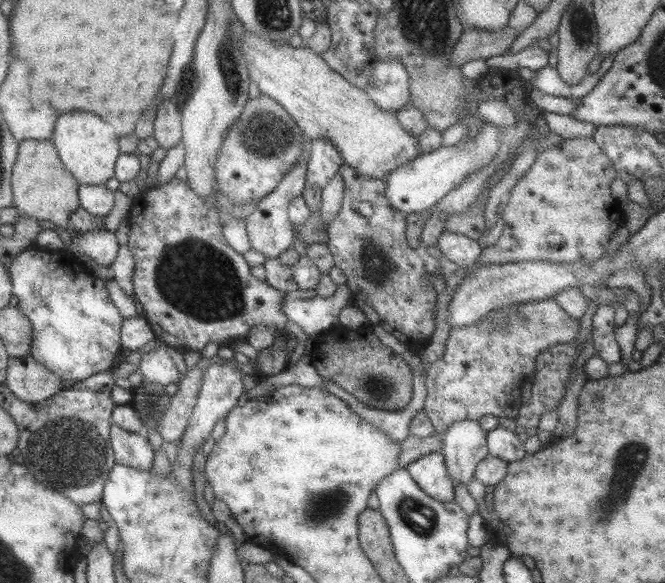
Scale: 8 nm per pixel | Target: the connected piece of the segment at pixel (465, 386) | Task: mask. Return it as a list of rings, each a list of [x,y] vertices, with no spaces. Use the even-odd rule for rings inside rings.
[[[552,297],[549,299],[533,301],[521,305],[521,307],[517,309],[515,317],[512,318],[512,322],[510,322],[510,324],[506,326],[506,330],[502,330],[502,328],[492,328],[492,326],[488,326],[487,324],[474,324],[470,327],[459,329],[455,328],[451,330],[449,336],[447,337],[447,340],[445,341],[444,353],[441,354],[441,356],[439,356],[439,358],[437,358],[435,362],[432,362],[426,368],[425,390],[427,390],[427,394],[422,410],[425,411],[427,418],[429,418],[429,420],[431,421],[434,432],[443,435],[445,434],[445,429],[447,429],[447,427],[449,427],[449,425],[451,425],[451,423],[455,421],[459,421],[461,419],[473,419],[474,421],[477,421],[478,418],[481,418],[481,416],[487,414],[496,416],[498,419],[508,418],[509,420],[515,421],[519,407],[522,405],[520,399],[521,387],[523,386],[523,382],[525,382],[525,378],[533,376],[533,366],[535,364],[535,358],[539,356],[539,352],[543,352],[543,350],[549,348],[549,346],[553,346],[553,344],[572,342],[578,335],[577,331],[579,331],[579,321],[573,321],[569,314],[565,314],[565,312],[563,312],[563,310],[559,308]]]

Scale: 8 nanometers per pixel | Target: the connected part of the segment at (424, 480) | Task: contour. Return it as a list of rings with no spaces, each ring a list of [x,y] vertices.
[[[441,452],[429,453],[405,466],[417,486],[439,502],[453,502],[453,481],[447,474]]]

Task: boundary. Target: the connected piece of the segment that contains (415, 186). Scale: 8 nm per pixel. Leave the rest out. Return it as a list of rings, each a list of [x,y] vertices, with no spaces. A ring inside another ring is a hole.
[[[484,122],[482,130],[477,136],[465,142],[459,141],[451,146],[439,146],[431,152],[419,154],[415,158],[399,165],[384,179],[384,196],[389,200],[389,206],[399,212],[421,213],[430,209],[439,199],[443,198],[459,182],[464,180],[469,173],[475,173],[483,165],[487,165],[499,145],[499,127]]]

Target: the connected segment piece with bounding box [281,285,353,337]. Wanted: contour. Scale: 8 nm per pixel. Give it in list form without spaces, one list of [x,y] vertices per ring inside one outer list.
[[[339,285],[329,297],[316,294],[308,299],[300,299],[287,294],[283,296],[281,311],[309,337],[335,328],[339,324],[339,310],[351,305],[353,305],[351,291],[347,285]]]

